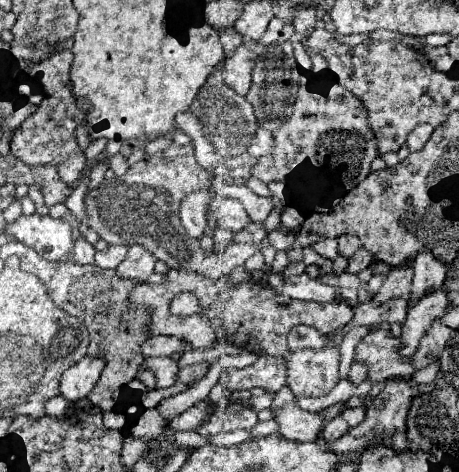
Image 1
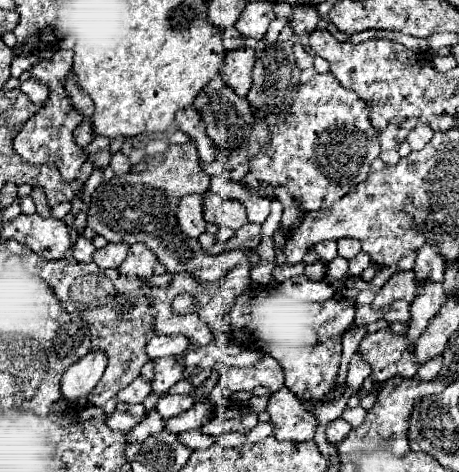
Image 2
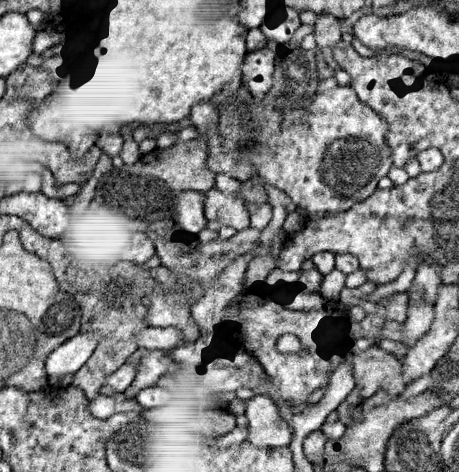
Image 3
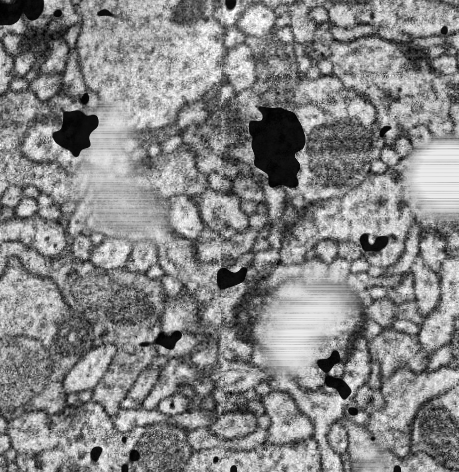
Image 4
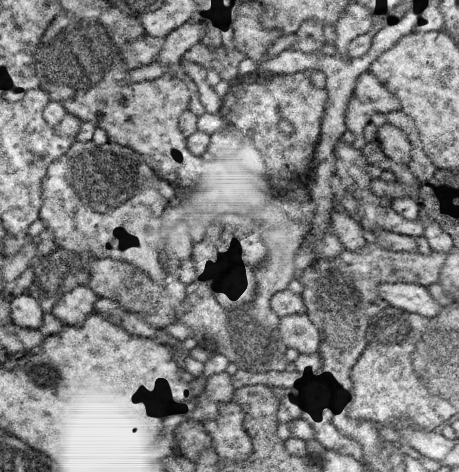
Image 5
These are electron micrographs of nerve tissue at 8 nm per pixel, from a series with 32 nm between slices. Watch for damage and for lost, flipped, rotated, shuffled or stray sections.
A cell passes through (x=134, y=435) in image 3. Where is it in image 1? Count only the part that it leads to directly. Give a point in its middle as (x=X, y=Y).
(x=163, y=460)

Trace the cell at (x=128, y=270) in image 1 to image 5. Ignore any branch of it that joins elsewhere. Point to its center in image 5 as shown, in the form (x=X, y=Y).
(x=284, y=301)

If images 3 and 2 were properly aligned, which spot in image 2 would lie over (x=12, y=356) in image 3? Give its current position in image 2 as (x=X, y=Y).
(x=27, y=381)

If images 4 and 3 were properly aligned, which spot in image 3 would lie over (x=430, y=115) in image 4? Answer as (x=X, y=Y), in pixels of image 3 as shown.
(x=443, y=139)

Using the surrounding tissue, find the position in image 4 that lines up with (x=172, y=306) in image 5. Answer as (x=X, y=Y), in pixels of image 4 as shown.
(x=194, y=153)

